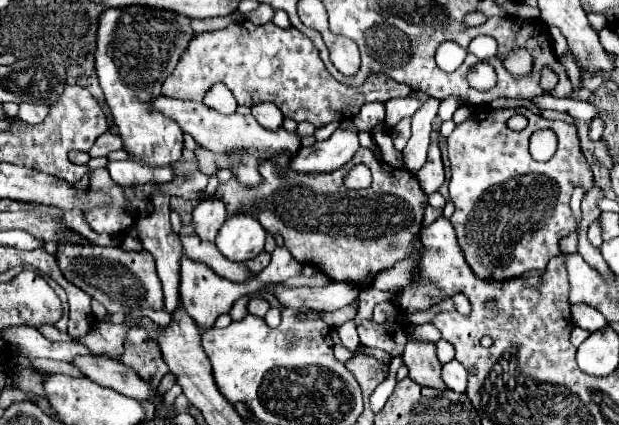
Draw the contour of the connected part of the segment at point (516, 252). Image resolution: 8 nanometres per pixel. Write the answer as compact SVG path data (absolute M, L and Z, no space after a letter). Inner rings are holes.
M527 107L485 109L453 129L453 133L447 137L447 151L451 161L449 197L455 203L451 225L457 233L459 245L469 267L473 267L473 273L483 279L501 281L517 277L525 271L545 271L547 263L553 257L561 255L561 239L575 233L577 229L569 209L569 199L575 187L583 187L585 191L593 187L593 171L581 149L577 125L567 121L547 121ZM517 111L521 111L529 119L529 125L523 131L511 131L507 127L507 119ZM545 127L557 133L559 147L555 157L545 163L539 163L529 155L529 137L533 131Z

